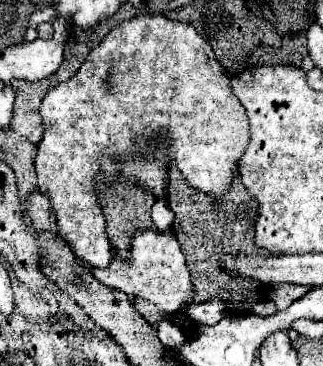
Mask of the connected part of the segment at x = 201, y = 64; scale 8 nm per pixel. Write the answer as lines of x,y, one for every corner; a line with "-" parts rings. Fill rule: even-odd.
138,16
112,28
68,82
48,90
40,114
46,130
34,160
38,188
52,204
58,234
78,258
98,268
106,268
112,256
110,240
104,234
102,208
98,208
98,200
90,192
90,180
98,168
106,168
106,172
114,172
114,176
122,176
124,180
146,184
156,198
164,198
168,162
176,160
180,172
194,188
222,196
230,186
236,162
248,140
246,114
238,108
238,100
230,96
230,76
218,64
210,44
190,24
174,22
166,16
-
160,130
170,136
168,144
160,146
152,142

